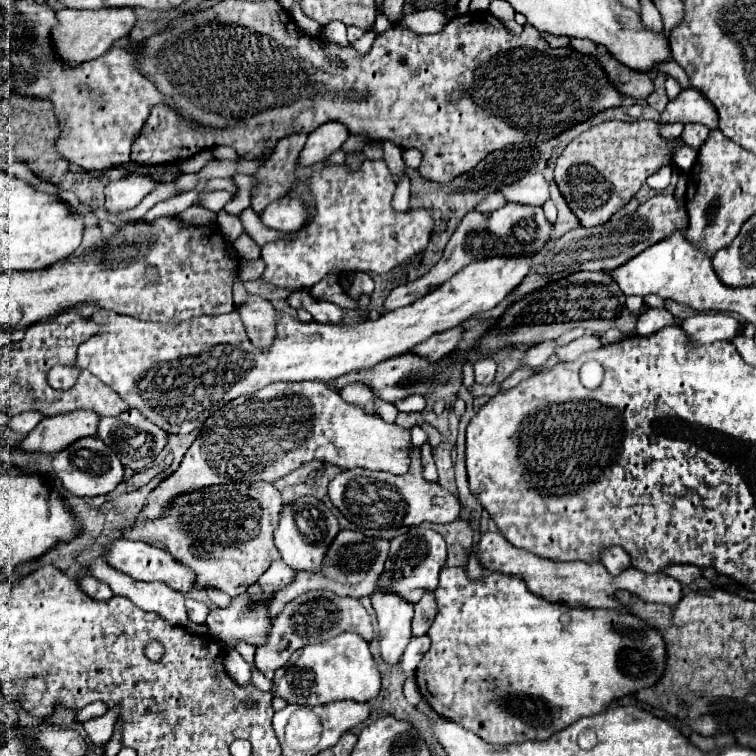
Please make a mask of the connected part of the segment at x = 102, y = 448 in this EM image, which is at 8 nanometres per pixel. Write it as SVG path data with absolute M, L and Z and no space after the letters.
M96 436L80 438L68 448L64 448L62 452L58 452L52 460L52 468L54 468L56 478L62 482L64 490L68 490L74 496L82 496L82 498L94 498L94 496L108 494L122 482L122 476L124 476L124 466L118 460L118 456Z

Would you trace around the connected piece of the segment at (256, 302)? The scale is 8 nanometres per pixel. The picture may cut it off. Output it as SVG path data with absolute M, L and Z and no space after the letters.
M248 294L246 302L236 306L236 310L246 326L250 340L266 348L274 336L274 324L276 324L274 306L256 294Z

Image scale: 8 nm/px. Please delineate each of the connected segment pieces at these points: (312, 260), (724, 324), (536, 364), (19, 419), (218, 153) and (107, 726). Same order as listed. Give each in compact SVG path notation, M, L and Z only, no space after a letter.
M364 160L358 170L350 170L348 164L326 162L306 184L316 212L290 240L274 240L262 248L266 264L262 280L296 292L312 288L330 274L386 274L426 250L434 226L432 212L430 208L406 212L392 208L396 182L384 160Z
M700 314L682 322L684 332L696 342L732 340L740 332L740 322L730 314Z
M548 340L548 342L540 342L532 348L528 348L526 352L526 358L524 358L524 364L526 366L532 366L534 370L540 370L542 364L550 358L550 354L556 352L556 340Z
M22 412L22 414L16 414L16 416L10 418L10 426L12 426L12 430L16 430L16 432L26 436L28 432L32 432L38 426L38 422L42 418L44 416L40 412Z
M219 146L212 149L214 158L217 160L231 160L238 161L241 157L236 153L233 148L226 146Z
M112 708L112 710L108 710L104 716L92 718L92 720L88 720L88 722L82 724L84 730L86 730L86 734L90 736L90 740L92 740L96 746L100 746L102 742L106 742L106 740L112 736L114 722L116 722L116 718L118 718L118 714L120 714L118 710L120 710L120 708Z

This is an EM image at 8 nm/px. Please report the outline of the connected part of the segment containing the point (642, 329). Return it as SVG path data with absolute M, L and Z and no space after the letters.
M646 310L640 314L638 322L636 322L636 332L640 336L650 336L656 334L658 330L662 330L664 326L672 326L678 324L680 320L676 320L676 316L668 310Z

